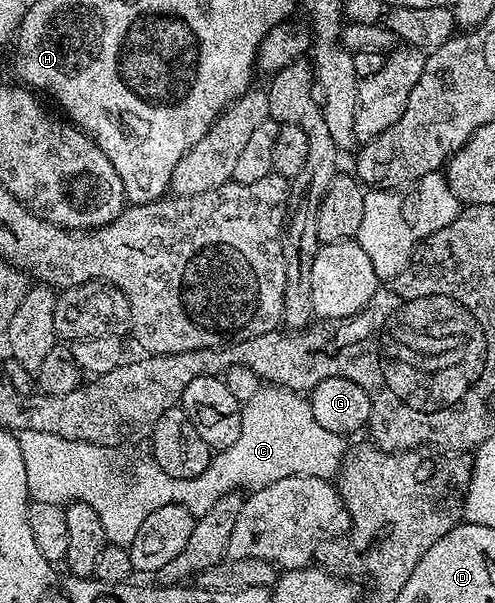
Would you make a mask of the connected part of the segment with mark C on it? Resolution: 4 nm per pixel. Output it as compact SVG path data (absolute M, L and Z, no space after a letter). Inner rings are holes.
M262 385L251 398L242 403L242 416L240 417L240 437L236 437L236 445L227 451L219 451L211 458L208 469L200 473L200 477L168 477L164 469L154 462L153 458L138 459L130 467L130 479L122 472L118 464L117 447L101 447L91 443L81 443L75 439L61 439L52 433L32 433L31 431L17 432L20 453L24 453L24 469L28 473L28 489L30 499L36 503L56 503L69 505L83 503L92 505L104 525L107 540L115 547L126 547L136 537L136 529L144 525L144 517L148 513L156 513L164 505L184 505L184 509L191 511L196 517L208 513L216 501L225 495L235 493L249 493L259 491L272 481L280 481L284 477L307 475L327 481L333 480L336 461L343 459L330 459L330 467L322 467L322 459L314 459L314 451L306 451L306 427L318 427L316 417L312 417L309 398L303 397L297 391L290 391L287 387L277 385Z

